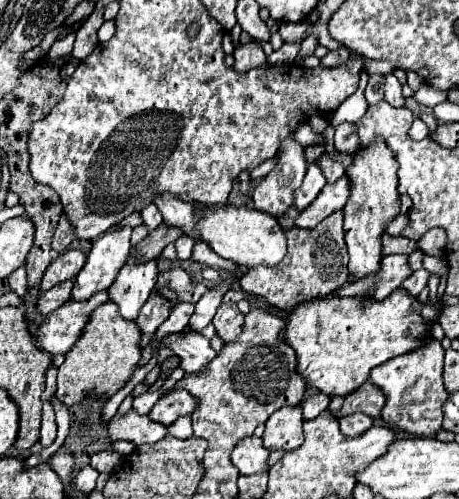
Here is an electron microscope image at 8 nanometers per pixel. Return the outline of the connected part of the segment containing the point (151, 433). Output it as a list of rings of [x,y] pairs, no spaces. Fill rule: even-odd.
[[[130,411],[124,417],[112,417],[108,423],[108,435],[112,441],[128,439],[134,441],[136,447],[158,443],[168,435],[168,427],[162,423],[154,423],[148,415],[138,415]]]

